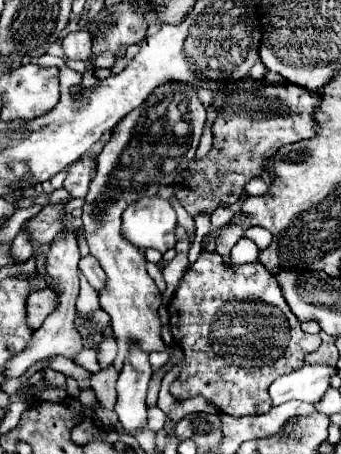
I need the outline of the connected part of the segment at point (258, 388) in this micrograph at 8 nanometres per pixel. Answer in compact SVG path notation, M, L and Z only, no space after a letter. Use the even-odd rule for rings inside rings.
M201 252L199 260L187 268L185 276L181 278L181 284L169 304L169 312L171 312L171 334L175 338L175 342L181 346L181 350L185 352L185 368L183 372L179 374L179 378L171 384L171 394L175 398L195 398L195 396L203 396L205 400L213 402L215 408L223 414L229 414L229 416L247 416L247 414L265 414L267 410L271 410L271 396L269 396L269 386L275 378L283 376L283 374L289 374L293 372L295 368L299 368L303 364L303 358L307 352L315 352L321 344L321 338L319 334L305 334L301 330L301 322L297 320L297 316L289 310L283 294L281 294L281 288L277 284L277 280L267 272L267 268L263 264L245 264L245 266L239 266L237 270L231 270L227 268L223 262L221 262L221 256L217 252Z

